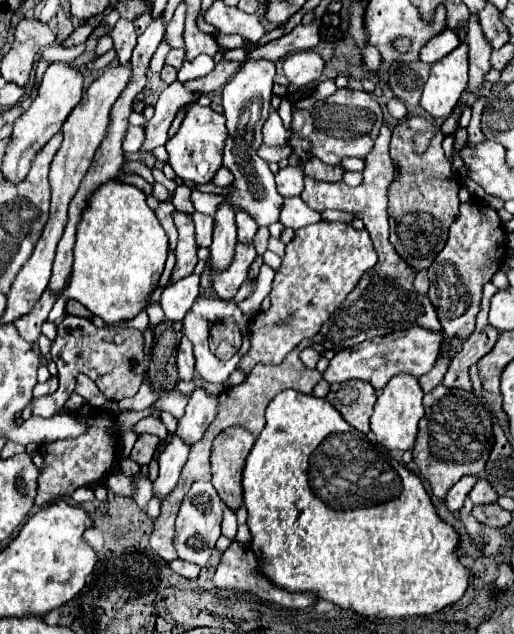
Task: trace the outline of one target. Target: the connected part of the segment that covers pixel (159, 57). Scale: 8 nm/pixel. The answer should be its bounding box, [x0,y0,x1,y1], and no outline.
[149,40,172,73]

